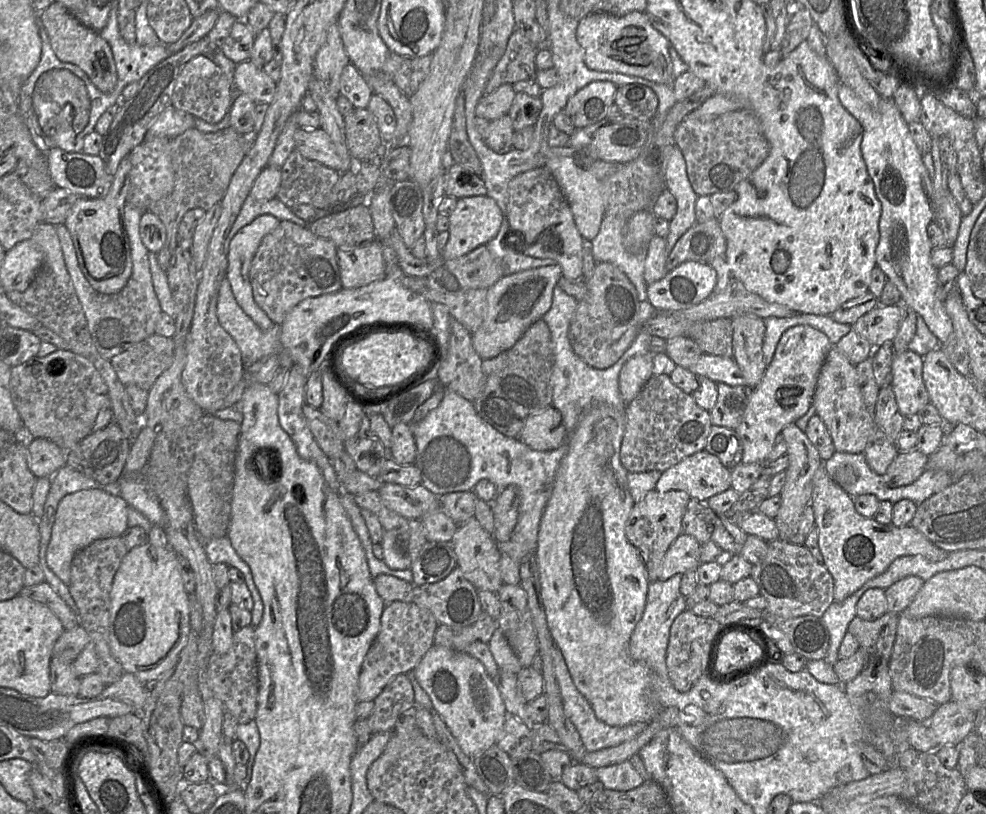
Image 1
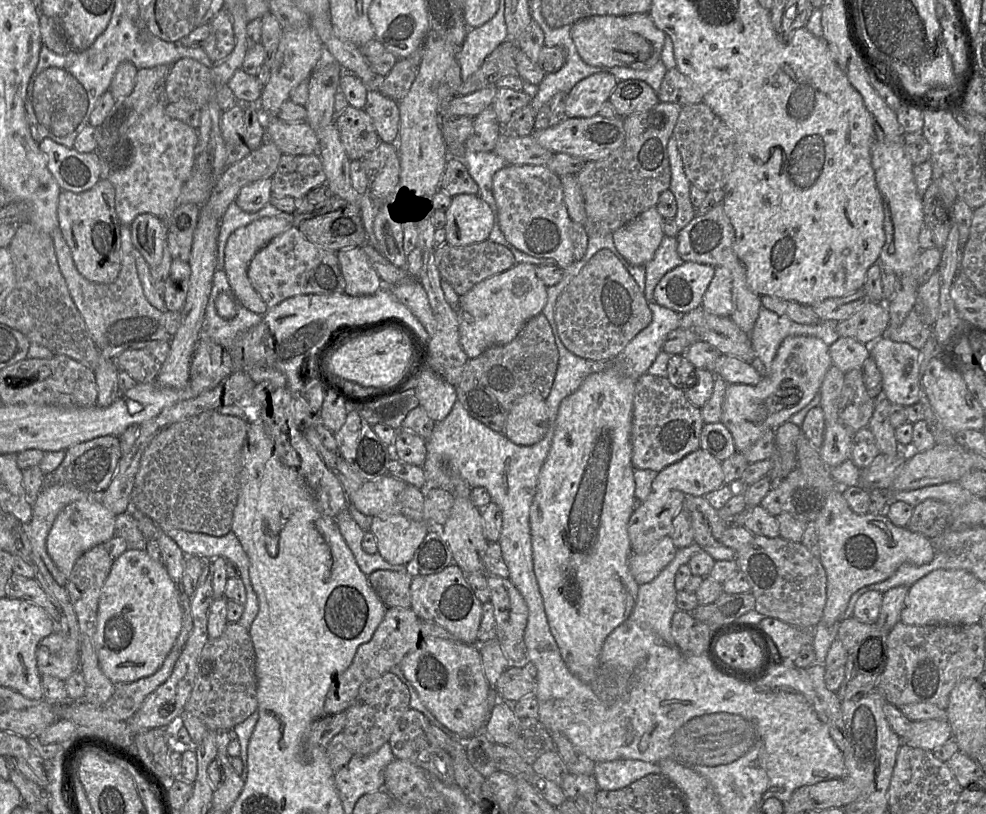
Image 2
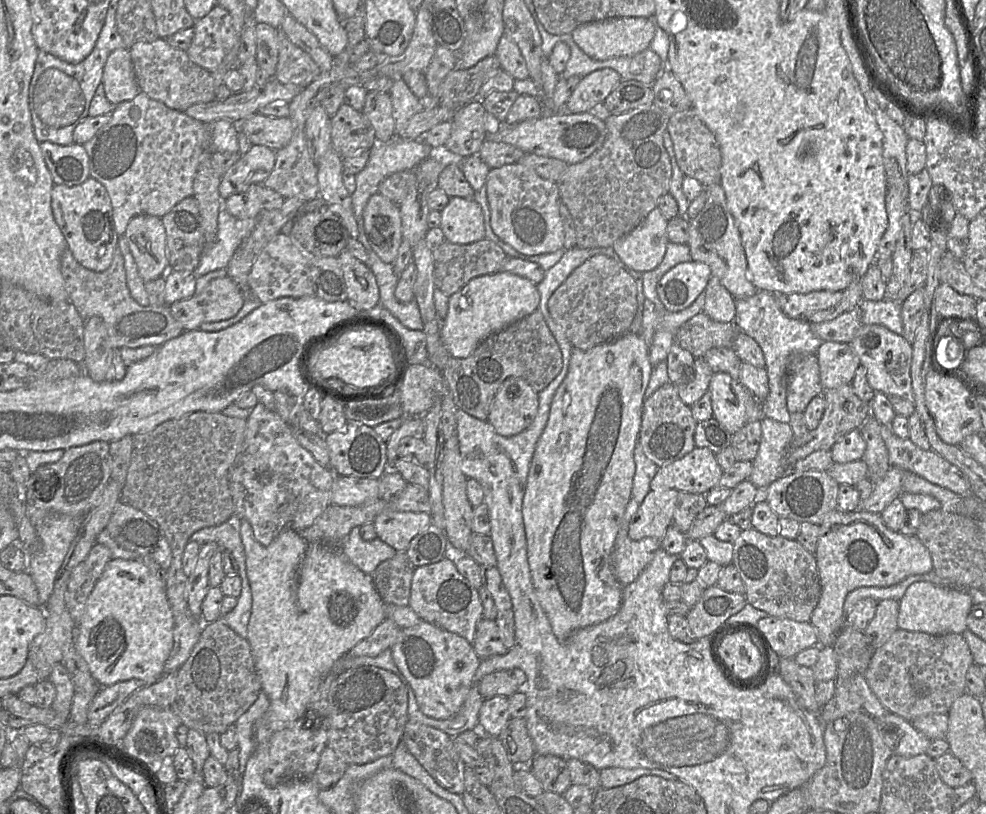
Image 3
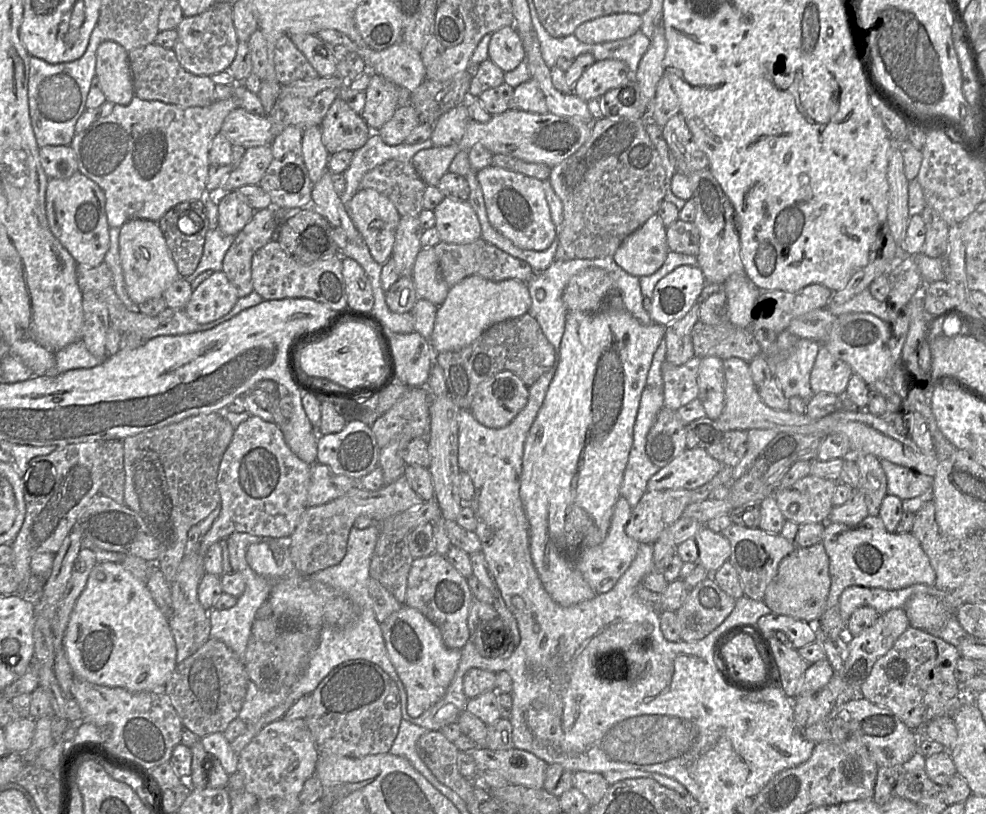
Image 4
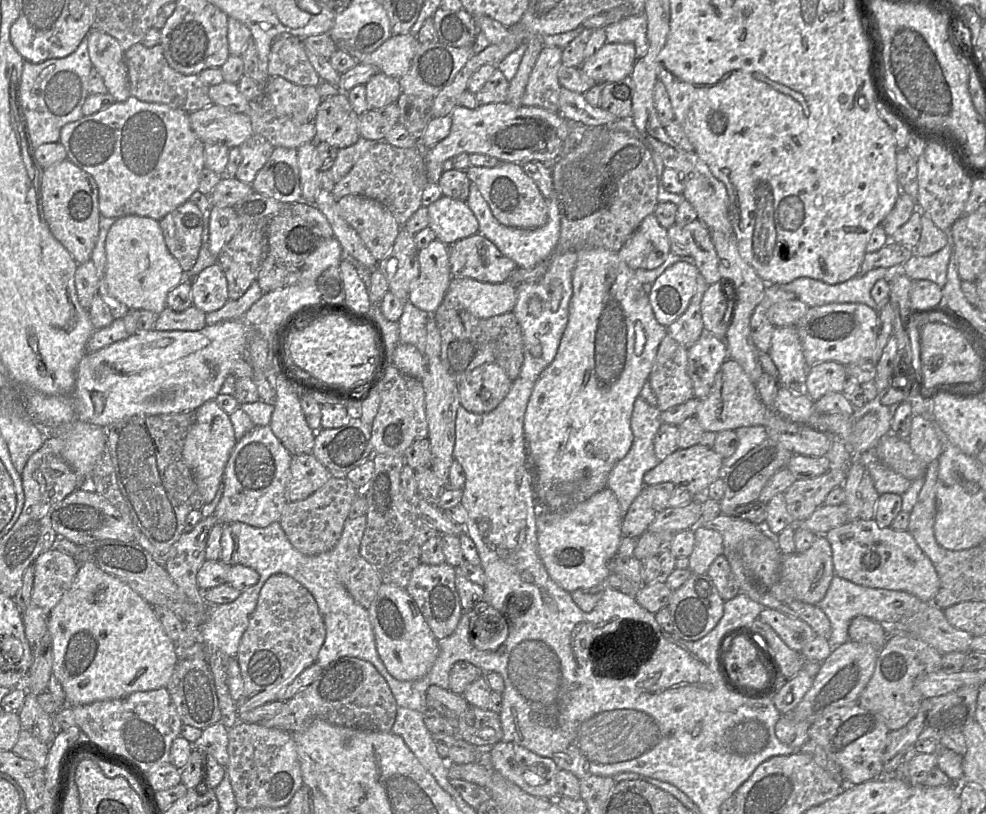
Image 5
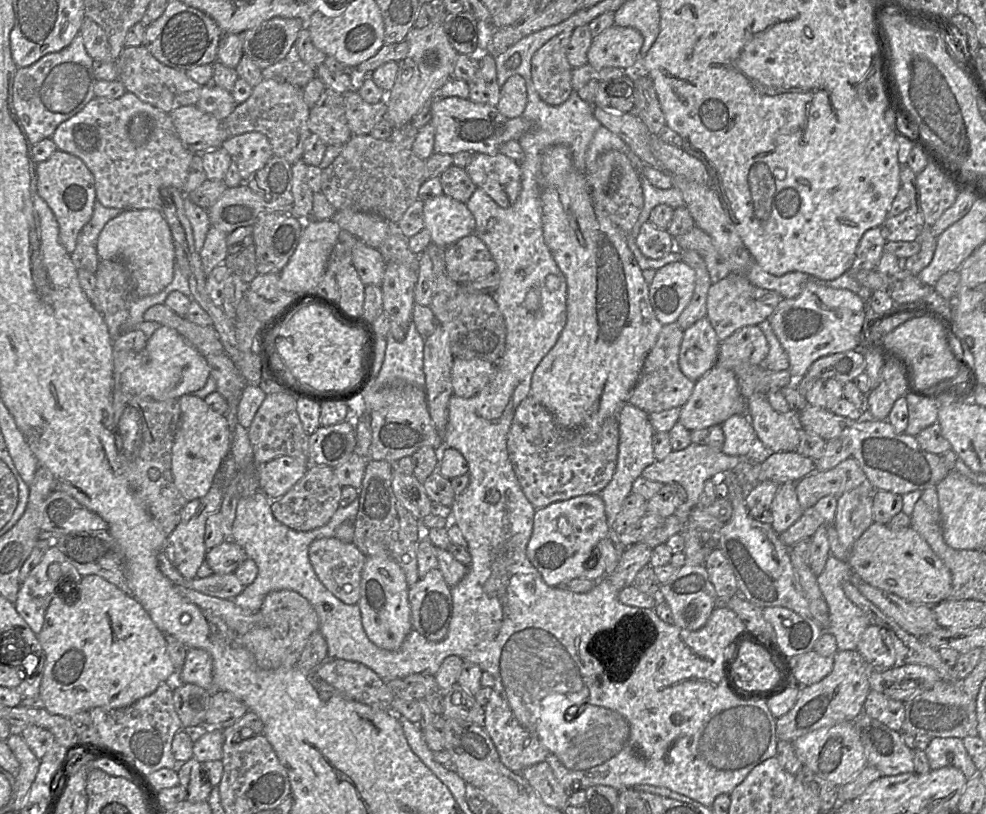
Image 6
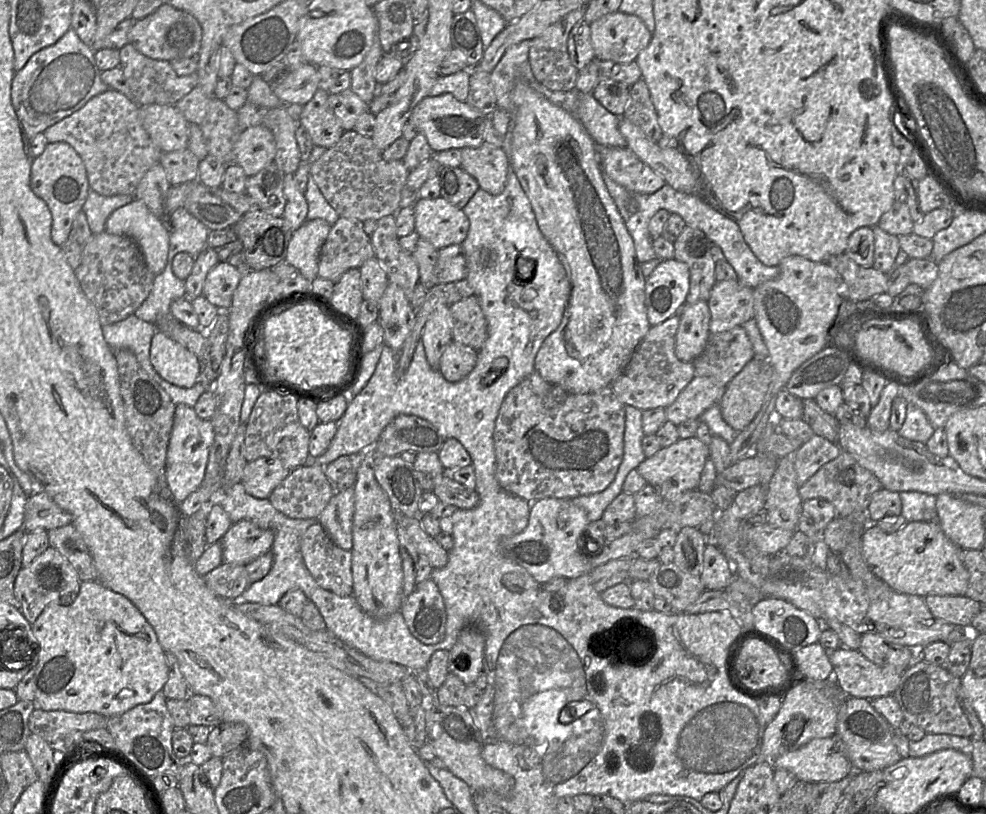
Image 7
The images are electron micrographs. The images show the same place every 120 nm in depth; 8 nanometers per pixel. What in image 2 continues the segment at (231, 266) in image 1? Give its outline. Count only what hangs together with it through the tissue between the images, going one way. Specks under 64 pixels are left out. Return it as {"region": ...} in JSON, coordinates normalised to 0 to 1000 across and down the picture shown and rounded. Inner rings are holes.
{"region":[[[267,267],[251,278],[238,283],[231,292],[227,308],[227,333],[235,361],[246,377],[263,387],[268,387],[272,377],[256,353],[252,342],[252,327],[258,313],[280,290],[297,278],[296,273],[280,267]]]}

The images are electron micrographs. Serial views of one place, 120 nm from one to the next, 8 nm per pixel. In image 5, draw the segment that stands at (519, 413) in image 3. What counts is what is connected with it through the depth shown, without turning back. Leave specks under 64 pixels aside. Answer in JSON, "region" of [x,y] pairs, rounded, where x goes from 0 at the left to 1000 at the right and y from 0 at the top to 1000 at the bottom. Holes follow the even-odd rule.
{"region":[[[490,447],[465,469],[467,496],[479,507],[497,506],[513,488],[518,473],[507,450]]]}

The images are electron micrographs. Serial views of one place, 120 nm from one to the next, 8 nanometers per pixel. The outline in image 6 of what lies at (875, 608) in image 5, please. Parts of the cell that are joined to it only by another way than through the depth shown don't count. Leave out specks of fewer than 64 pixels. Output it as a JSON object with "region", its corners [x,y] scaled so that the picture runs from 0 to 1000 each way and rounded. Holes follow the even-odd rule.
{"region":[[[841,678],[837,697],[829,708],[829,716],[841,748],[841,769],[836,776],[841,776],[846,781],[851,800],[868,799],[873,779],[882,768],[879,754],[857,732],[855,717],[858,714],[865,715],[863,698],[858,690],[850,688]]]}

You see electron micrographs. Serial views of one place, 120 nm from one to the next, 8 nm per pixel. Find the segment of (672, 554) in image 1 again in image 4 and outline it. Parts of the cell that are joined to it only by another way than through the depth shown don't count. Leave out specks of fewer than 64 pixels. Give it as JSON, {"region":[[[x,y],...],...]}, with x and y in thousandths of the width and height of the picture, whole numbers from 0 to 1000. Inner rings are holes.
{"region":[[[629,609],[624,619],[614,663],[605,671],[592,674],[586,688],[587,701],[605,730],[619,726],[645,684],[649,667],[634,654],[640,629],[641,624],[637,615]]]}

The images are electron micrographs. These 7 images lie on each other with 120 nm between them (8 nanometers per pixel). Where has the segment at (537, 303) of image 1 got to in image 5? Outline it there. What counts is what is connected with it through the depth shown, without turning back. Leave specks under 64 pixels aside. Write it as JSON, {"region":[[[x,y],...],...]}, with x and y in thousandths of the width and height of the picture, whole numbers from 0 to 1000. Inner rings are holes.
{"region":[[[459,342],[448,372],[438,388],[442,397],[450,397],[469,381],[489,392],[519,383],[524,367],[523,353],[515,346],[498,349],[478,342]]]}

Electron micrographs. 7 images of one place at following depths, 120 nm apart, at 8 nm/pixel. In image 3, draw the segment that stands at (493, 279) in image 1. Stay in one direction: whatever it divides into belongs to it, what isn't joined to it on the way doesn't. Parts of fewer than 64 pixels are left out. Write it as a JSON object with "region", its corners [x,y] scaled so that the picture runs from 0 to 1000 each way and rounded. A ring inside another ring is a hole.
{"region":[[[494,292],[472,301],[450,296],[438,308],[438,314],[441,354],[454,365],[469,355],[480,342],[507,334],[509,322],[514,316],[508,303]]]}

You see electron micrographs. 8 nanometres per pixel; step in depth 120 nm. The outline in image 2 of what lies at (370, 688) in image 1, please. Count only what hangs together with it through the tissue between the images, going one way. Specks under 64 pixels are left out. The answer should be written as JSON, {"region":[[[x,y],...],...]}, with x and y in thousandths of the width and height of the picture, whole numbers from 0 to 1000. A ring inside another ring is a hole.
{"region":[[[392,747],[389,759],[377,784],[363,795],[355,818],[335,843],[329,862],[329,876],[340,878],[349,875],[360,861],[367,840],[405,818],[407,812],[429,785],[426,779],[427,763],[417,747]]]}

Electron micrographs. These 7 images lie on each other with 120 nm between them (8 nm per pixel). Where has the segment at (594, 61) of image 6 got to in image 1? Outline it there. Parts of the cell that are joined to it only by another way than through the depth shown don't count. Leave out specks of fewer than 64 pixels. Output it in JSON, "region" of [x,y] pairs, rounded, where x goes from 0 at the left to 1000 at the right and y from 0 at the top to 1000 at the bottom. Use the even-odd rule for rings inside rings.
{"region":[[[601,100],[576,123],[573,140],[583,157],[601,154],[617,144],[626,111],[620,100]]]}

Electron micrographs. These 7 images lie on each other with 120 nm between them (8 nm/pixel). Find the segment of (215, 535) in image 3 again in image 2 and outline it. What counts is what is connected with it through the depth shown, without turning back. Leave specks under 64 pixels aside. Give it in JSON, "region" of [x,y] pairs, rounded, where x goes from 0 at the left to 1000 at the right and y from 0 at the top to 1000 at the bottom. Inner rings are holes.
{"region":[[[184,650],[165,651],[188,681],[198,682],[205,689],[215,689],[219,684],[226,684],[238,692],[252,725],[257,730],[255,764],[258,763],[262,749],[262,735],[256,721],[253,708],[253,687],[243,665],[234,651],[229,657],[218,660],[208,655],[191,654]]]}

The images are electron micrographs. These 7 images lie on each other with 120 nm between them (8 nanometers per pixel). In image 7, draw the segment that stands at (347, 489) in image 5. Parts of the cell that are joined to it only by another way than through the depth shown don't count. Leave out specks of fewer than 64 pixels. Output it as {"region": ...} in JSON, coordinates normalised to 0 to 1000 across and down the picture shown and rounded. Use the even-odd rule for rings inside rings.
{"region":[[[305,572],[293,581],[273,611],[278,624],[297,638],[322,638],[340,607],[340,596],[329,581],[329,572]]]}

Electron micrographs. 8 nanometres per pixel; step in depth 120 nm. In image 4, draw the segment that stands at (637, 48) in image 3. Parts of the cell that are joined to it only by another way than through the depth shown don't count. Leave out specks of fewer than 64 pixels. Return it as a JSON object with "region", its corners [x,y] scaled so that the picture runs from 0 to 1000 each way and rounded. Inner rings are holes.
{"region":[[[623,16],[588,29],[582,43],[591,53],[604,54],[633,48],[649,38],[651,20],[645,16]]]}

